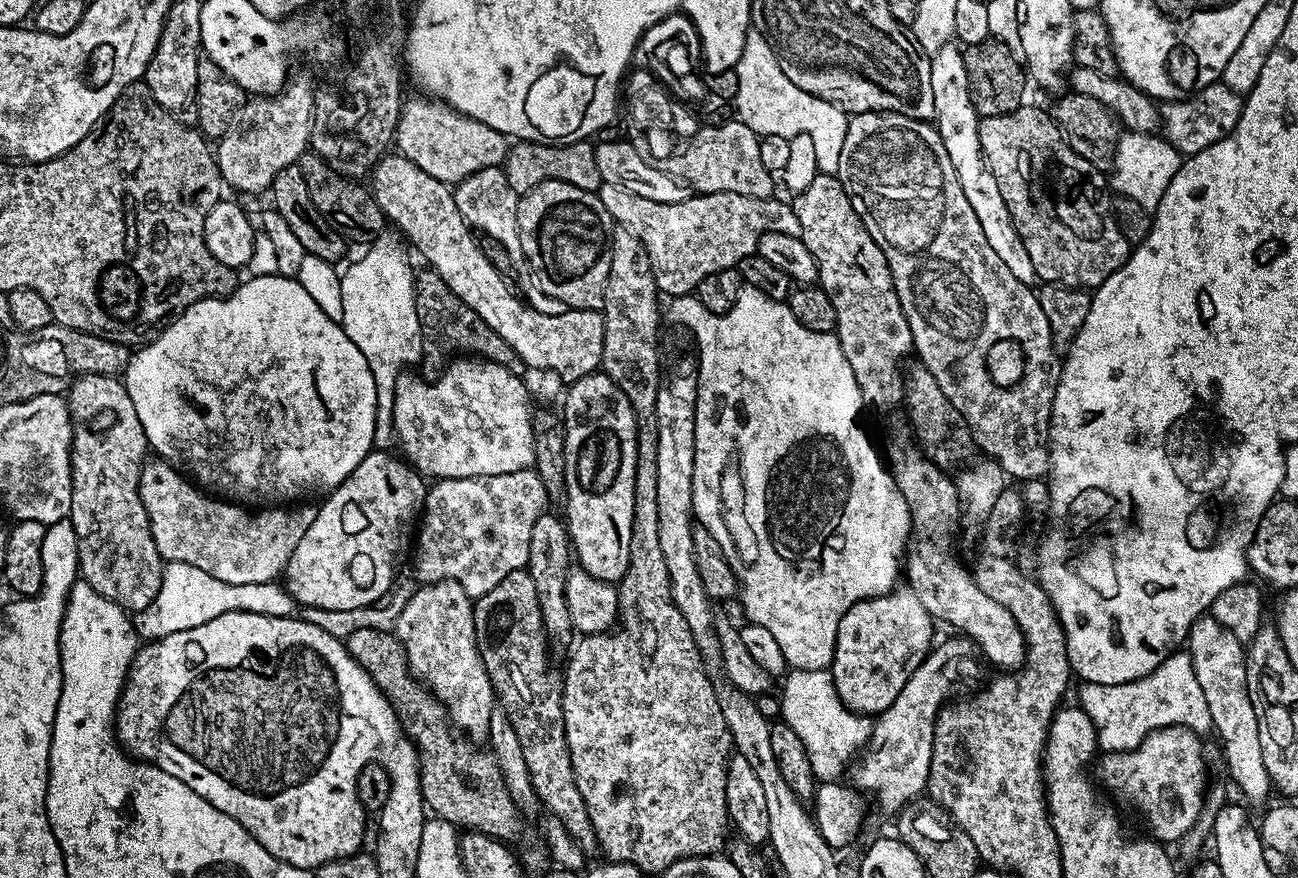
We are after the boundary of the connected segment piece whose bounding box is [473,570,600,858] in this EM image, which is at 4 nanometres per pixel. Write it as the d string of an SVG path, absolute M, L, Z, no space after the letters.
M526 570L506 574L494 590L482 594L473 603L474 630L478 654L485 663L486 674L489 675L499 707L503 708L506 718L510 718L510 726L514 726L514 734L518 734L518 743L522 745L522 755L526 758L526 770L530 770L530 782L538 794L543 811L564 827L566 834L582 850L585 858L592 858L600 852L600 843L594 834L594 826L590 822L590 814L586 814L586 802L582 802L582 794L578 794L578 786L574 782L574 770L570 762L570 750L566 742L564 715L562 714L562 676L548 665L548 647L550 641L544 634L544 623L538 606L538 590L534 590L534 582Z

